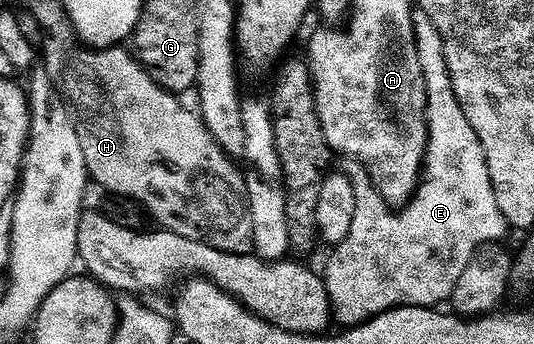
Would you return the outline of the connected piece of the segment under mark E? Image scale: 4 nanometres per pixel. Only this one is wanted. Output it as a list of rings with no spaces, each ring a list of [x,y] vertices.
[[[419,20],[414,27],[414,43],[420,61],[420,71],[424,75],[424,87],[426,88],[427,137],[423,152],[423,166],[420,180],[414,186],[405,204],[397,211],[392,212],[391,206],[374,189],[374,184],[370,182],[370,177],[366,174],[366,169],[362,165],[355,164],[353,166],[354,170],[349,170],[348,176],[352,183],[352,191],[356,195],[356,204],[352,211],[352,223],[348,227],[348,233],[344,235],[344,239],[329,250],[330,258],[326,261],[326,273],[324,272],[326,294],[330,297],[330,307],[333,316],[337,320],[339,317],[342,323],[364,321],[368,317],[373,317],[375,313],[383,313],[384,310],[393,309],[396,305],[428,305],[434,307],[439,304],[437,301],[445,302],[449,298],[456,279],[460,279],[460,271],[464,271],[464,267],[470,262],[470,258],[478,252],[480,247],[485,246],[487,243],[497,242],[494,240],[500,238],[505,231],[508,231],[506,220],[503,217],[503,213],[499,211],[499,204],[496,203],[496,195],[492,191],[492,179],[488,175],[488,163],[484,159],[484,147],[480,147],[480,139],[476,139],[476,131],[472,131],[468,119],[464,119],[462,105],[458,102],[456,95],[452,91],[452,83],[450,82],[446,60],[444,59],[444,47],[442,46],[442,40],[436,31],[436,27],[432,27],[432,23],[428,20]]]

